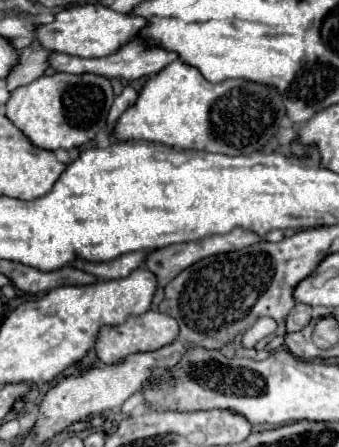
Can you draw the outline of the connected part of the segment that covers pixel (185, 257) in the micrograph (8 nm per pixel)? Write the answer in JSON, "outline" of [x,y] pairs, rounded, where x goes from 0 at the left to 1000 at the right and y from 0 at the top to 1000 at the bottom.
{"outline":[[[690,510],[684,519],[655,523],[655,528],[637,523],[637,528],[608,528],[608,532],[596,532],[596,537],[572,537],[572,541],[537,541],[537,546],[490,550],[490,555],[460,559],[460,564],[448,559],[442,573],[437,573],[437,582],[431,582],[431,600],[437,600],[442,609],[454,609],[454,617],[460,617],[460,626],[466,626],[466,649],[460,649],[460,658],[454,658],[451,678],[469,682],[472,671],[484,667],[484,640],[490,640],[501,626],[513,626],[543,600],[566,595],[572,586],[584,586],[584,582],[596,582],[596,577],[614,577],[614,573],[631,573],[631,568],[667,568],[667,564],[714,559],[714,555],[743,550],[743,546],[773,541],[773,537],[779,537],[779,532],[761,528],[755,519],[737,519],[737,515],[720,515],[720,510]]]}

